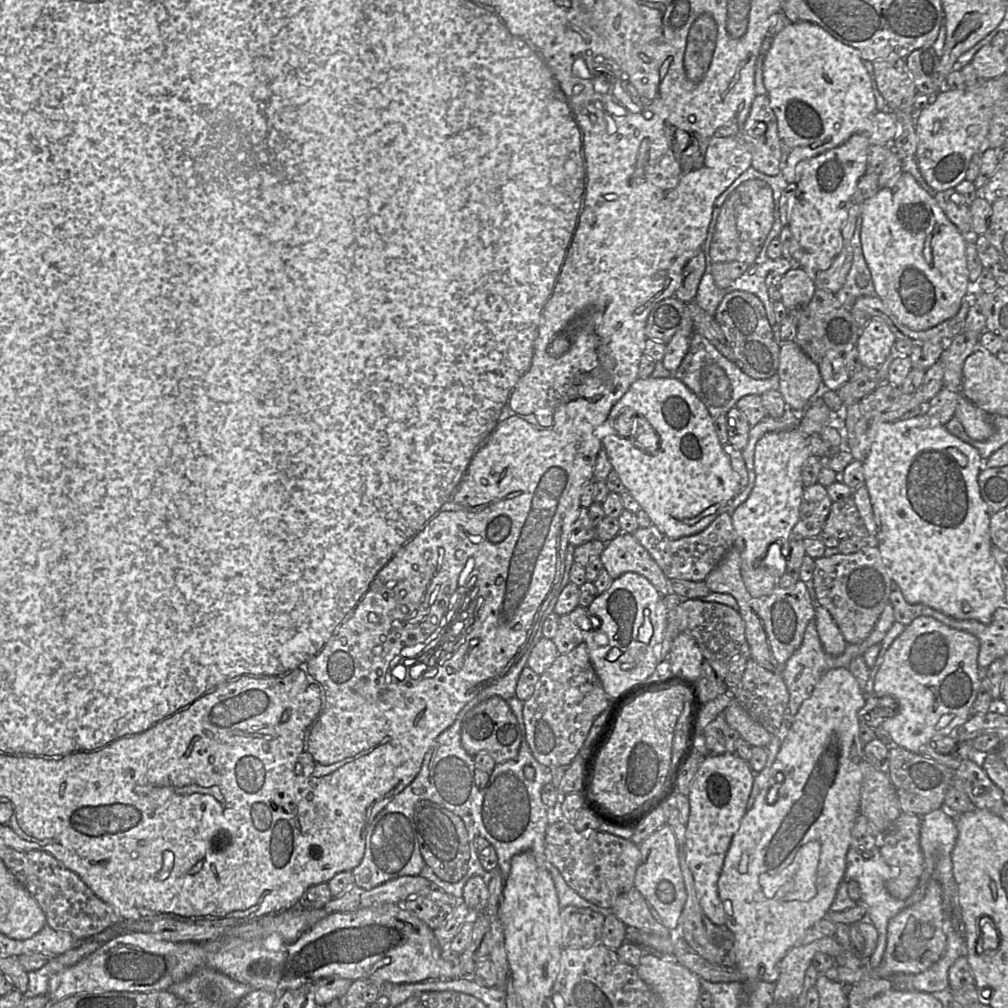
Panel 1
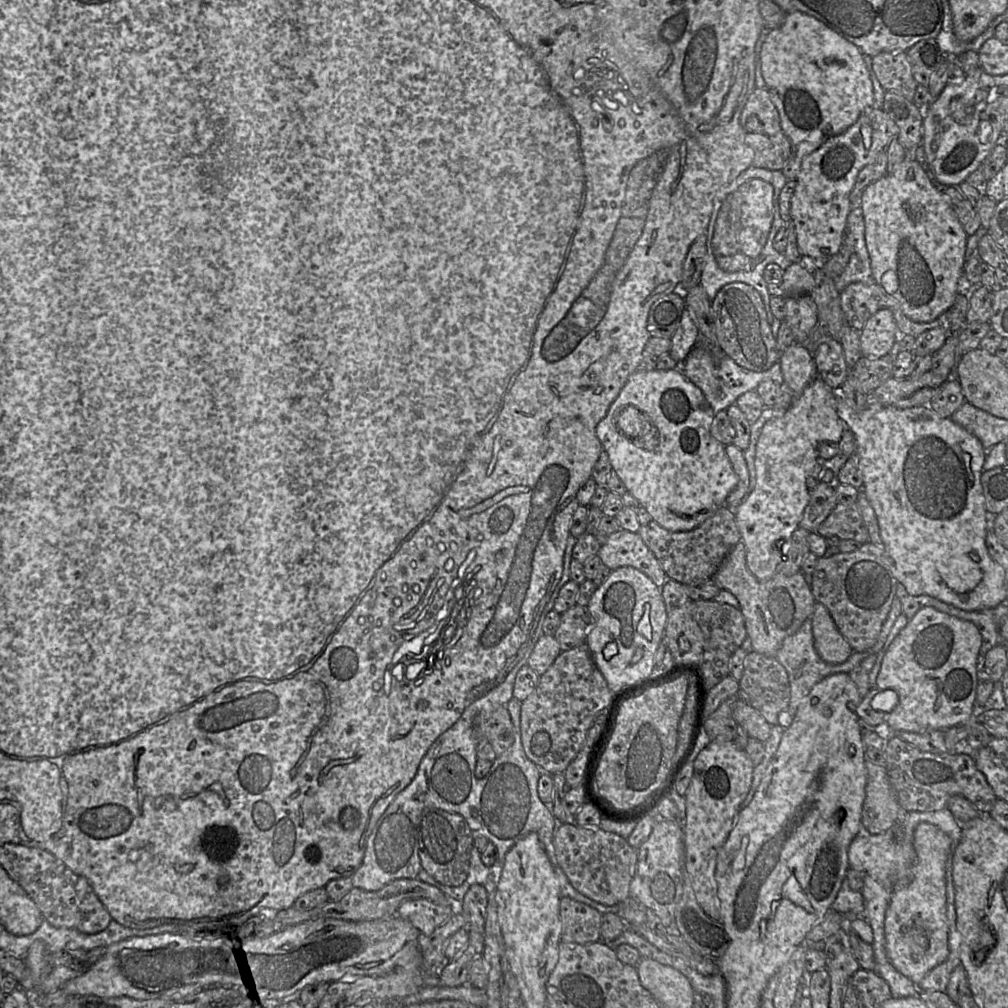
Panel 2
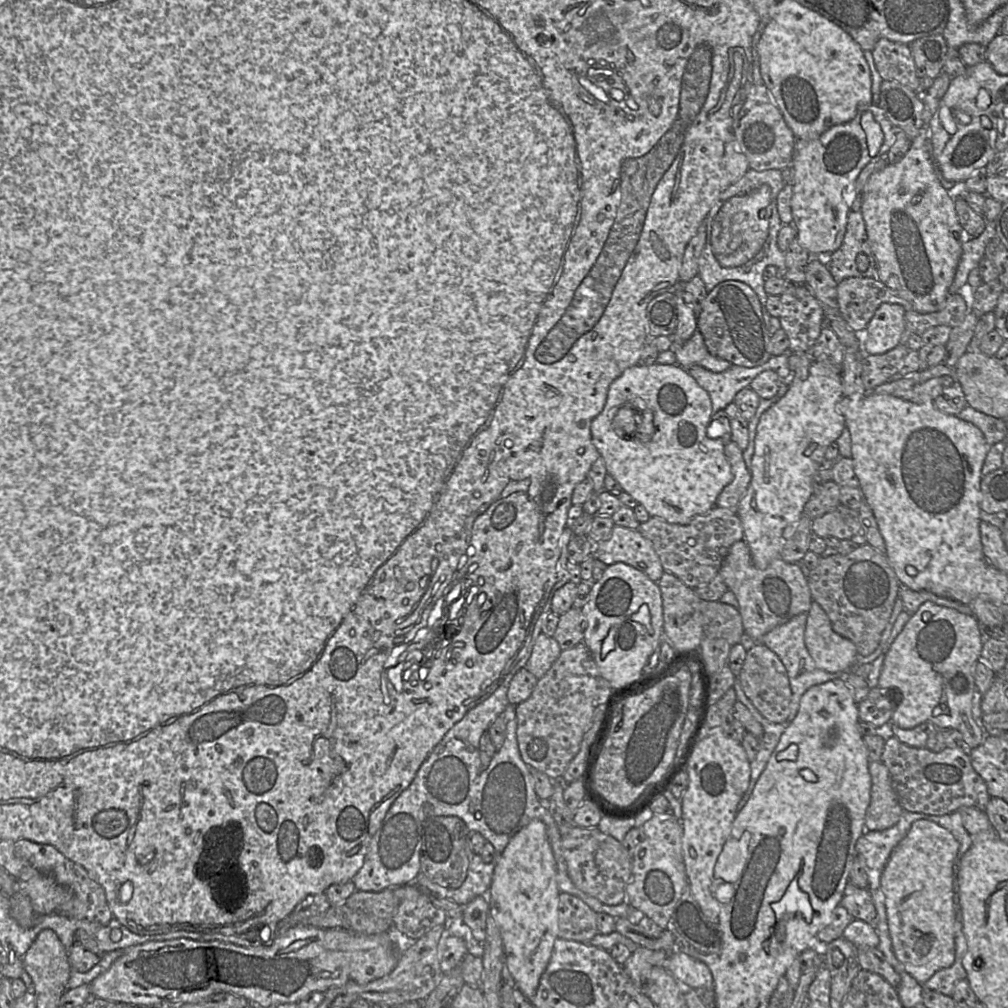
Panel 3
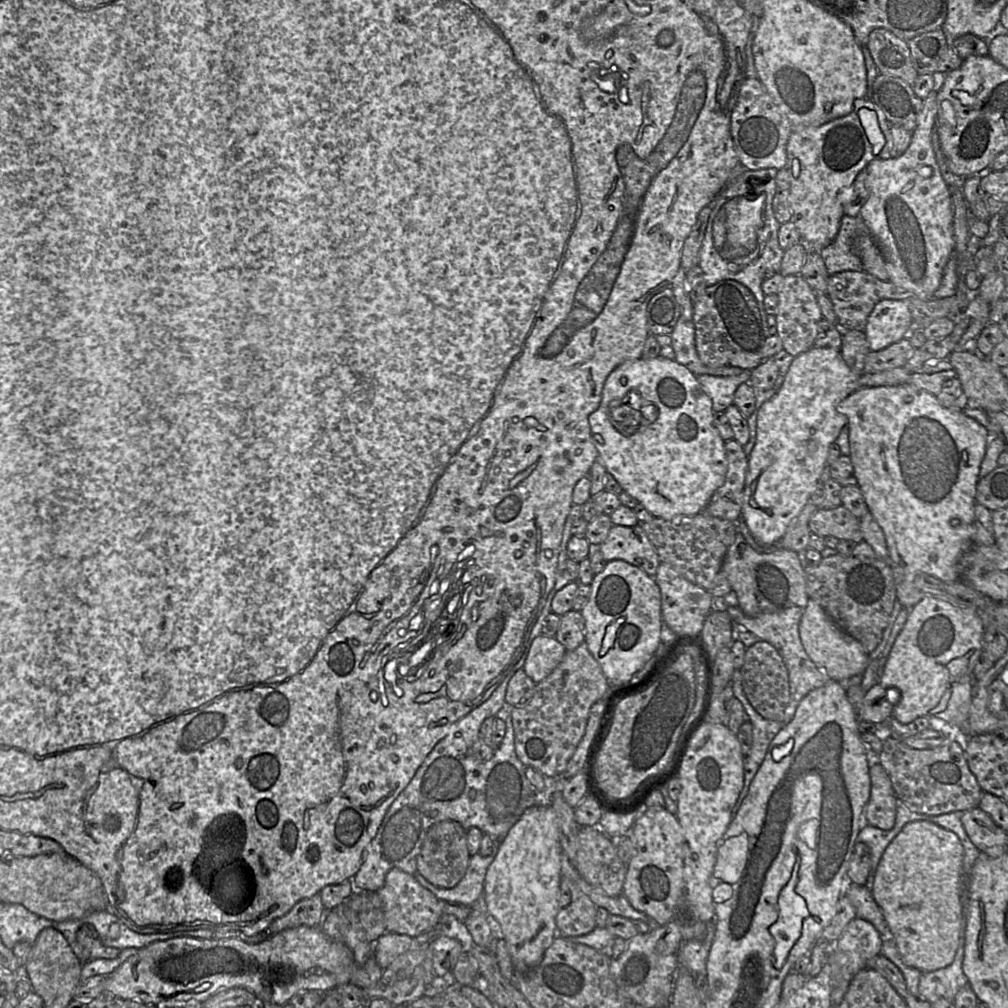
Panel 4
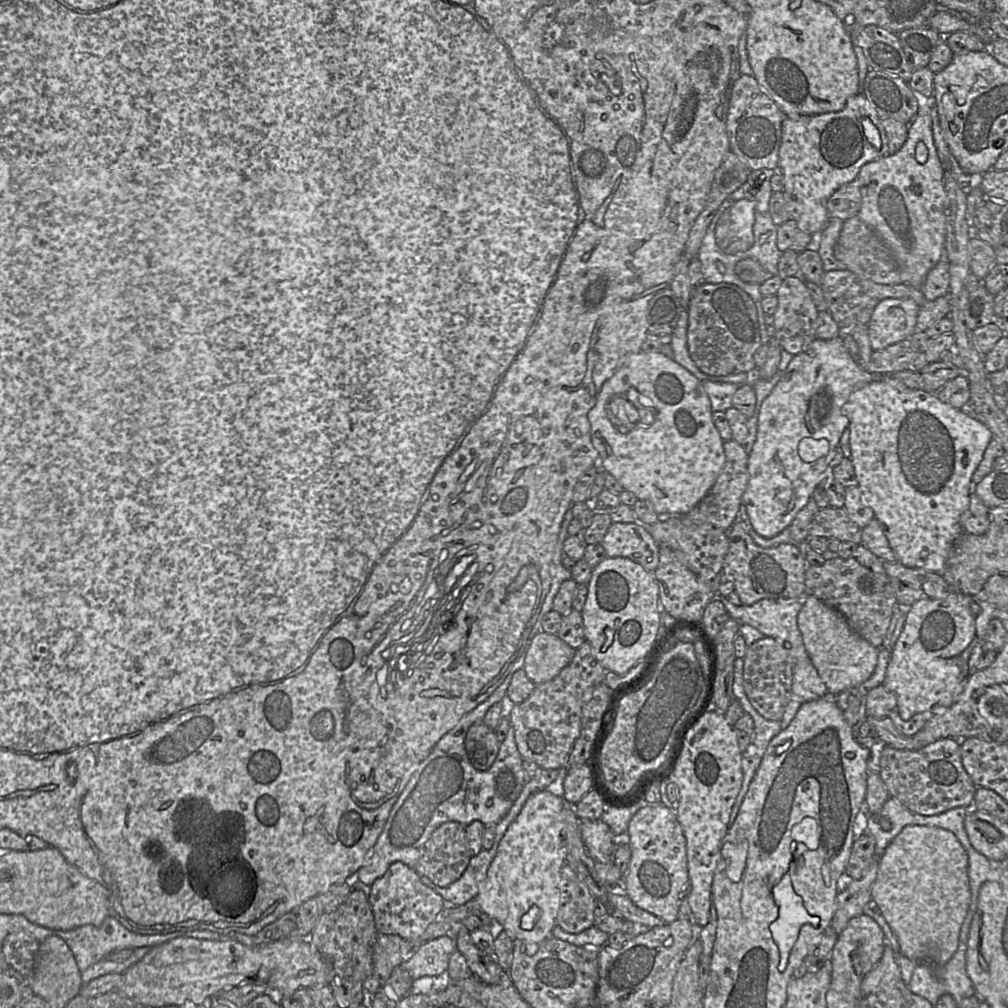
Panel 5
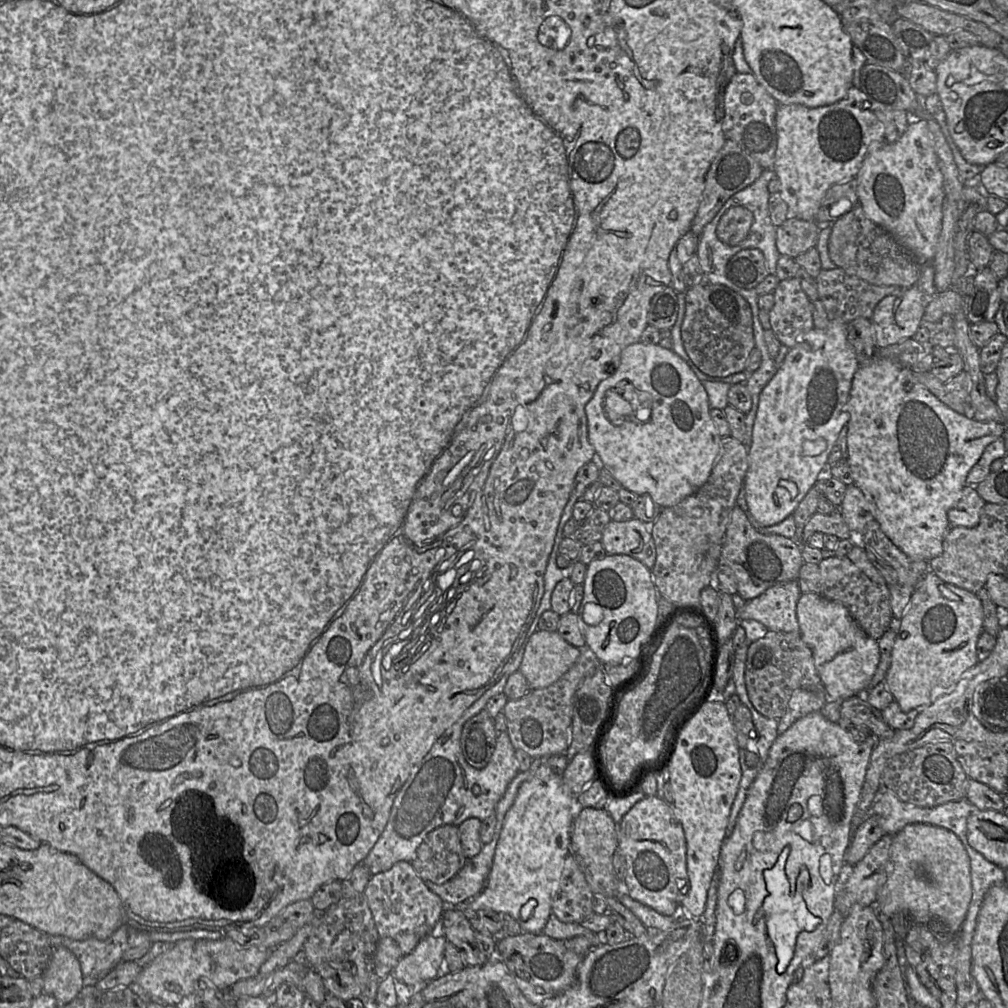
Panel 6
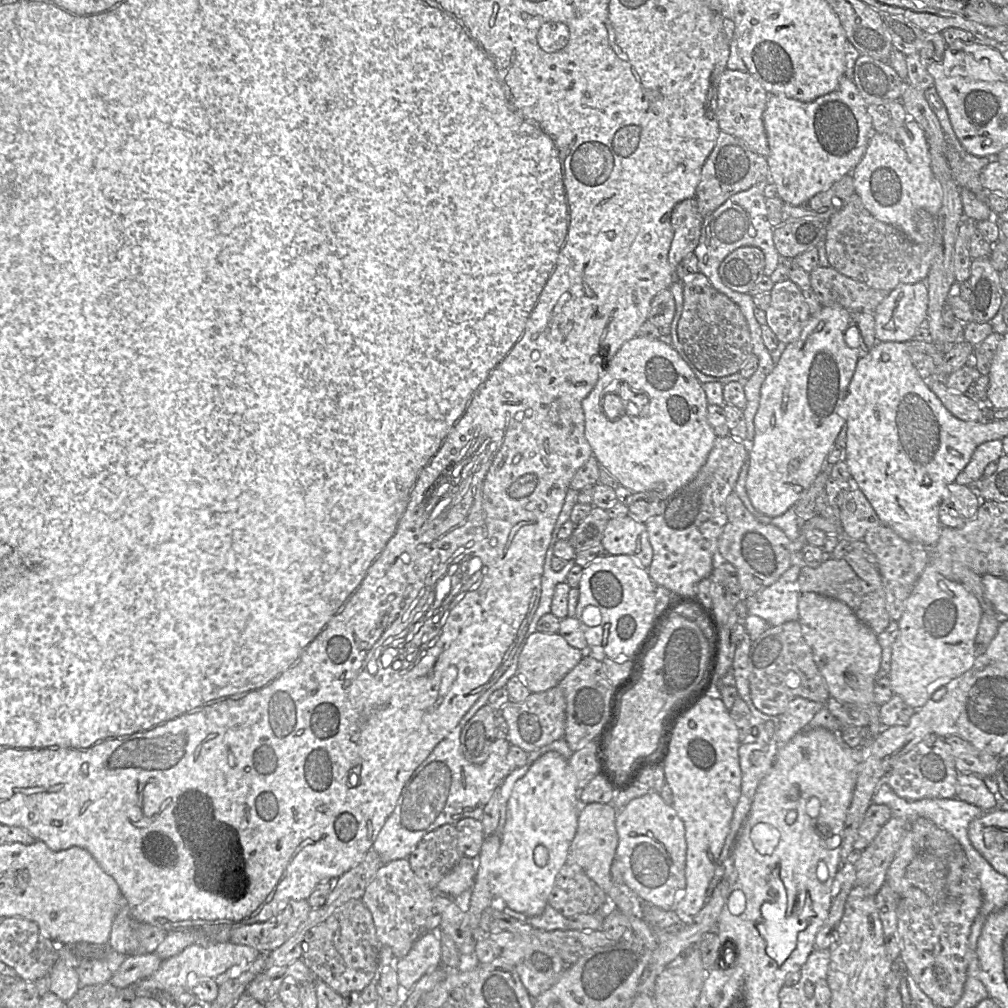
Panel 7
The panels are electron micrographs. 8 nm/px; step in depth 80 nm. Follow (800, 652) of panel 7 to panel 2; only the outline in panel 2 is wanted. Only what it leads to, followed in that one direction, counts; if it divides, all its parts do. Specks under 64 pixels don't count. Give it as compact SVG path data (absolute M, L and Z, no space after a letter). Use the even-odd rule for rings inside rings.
M756 651L749 652L744 660L739 690L744 694L745 701L755 708L770 726L779 724L778 715L788 708L791 688L788 673L776 657L766 656Z

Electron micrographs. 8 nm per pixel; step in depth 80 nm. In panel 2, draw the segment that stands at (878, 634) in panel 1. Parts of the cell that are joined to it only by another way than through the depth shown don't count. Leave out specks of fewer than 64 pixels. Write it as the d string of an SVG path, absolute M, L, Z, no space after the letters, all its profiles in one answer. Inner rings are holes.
M895 597L893 599L888 616L885 622L883 623L881 632L874 646L864 652L853 651L850 657L841 664L827 663L824 660L822 660L818 655L814 647L811 617L807 618L794 634L786 637L783 640L782 645L776 654L776 658L784 666L784 668L788 673L791 688L791 696L788 705L788 712L790 713L790 715L794 718L801 701L803 700L804 697L806 697L809 694L809 692L816 683L820 682L825 677L832 674L850 673L855 667L860 666L860 663L865 658L873 654L877 655L884 646L884 643L890 633L890 630L894 625L894 622L900 616L901 613L902 613L901 602L897 597Z

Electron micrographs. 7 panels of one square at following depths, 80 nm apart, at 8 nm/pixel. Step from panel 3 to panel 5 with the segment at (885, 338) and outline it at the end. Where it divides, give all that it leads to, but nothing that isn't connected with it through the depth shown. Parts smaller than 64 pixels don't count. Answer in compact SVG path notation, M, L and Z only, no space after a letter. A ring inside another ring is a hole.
M886 298L880 301L867 324L873 351L910 339L915 332L920 308L911 298Z

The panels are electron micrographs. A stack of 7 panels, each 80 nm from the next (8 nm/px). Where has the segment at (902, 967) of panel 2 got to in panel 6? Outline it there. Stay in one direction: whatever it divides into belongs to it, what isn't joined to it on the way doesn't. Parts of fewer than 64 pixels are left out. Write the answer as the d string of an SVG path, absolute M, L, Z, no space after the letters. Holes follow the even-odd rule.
M929 824L906 825L893 836L885 866L886 880L880 887L876 905L880 916L908 917L919 923L940 923L951 933L959 933L972 898L970 858L960 839L950 830Z

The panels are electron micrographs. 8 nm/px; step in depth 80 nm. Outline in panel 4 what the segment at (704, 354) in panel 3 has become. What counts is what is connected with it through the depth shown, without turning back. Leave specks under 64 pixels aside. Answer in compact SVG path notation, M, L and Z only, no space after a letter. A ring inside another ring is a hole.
M679 318L670 336L675 361L684 365L694 375L727 377L737 376L743 372L743 369L738 367L711 368L701 362L696 350L695 328L692 320Z

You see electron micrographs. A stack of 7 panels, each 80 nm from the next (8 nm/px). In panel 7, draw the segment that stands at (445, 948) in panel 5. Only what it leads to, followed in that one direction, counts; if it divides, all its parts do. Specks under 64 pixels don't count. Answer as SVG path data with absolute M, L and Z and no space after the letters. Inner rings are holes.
M437 931L422 935L409 953L394 963L398 981L407 989L413 989L422 976L441 965L441 941Z

